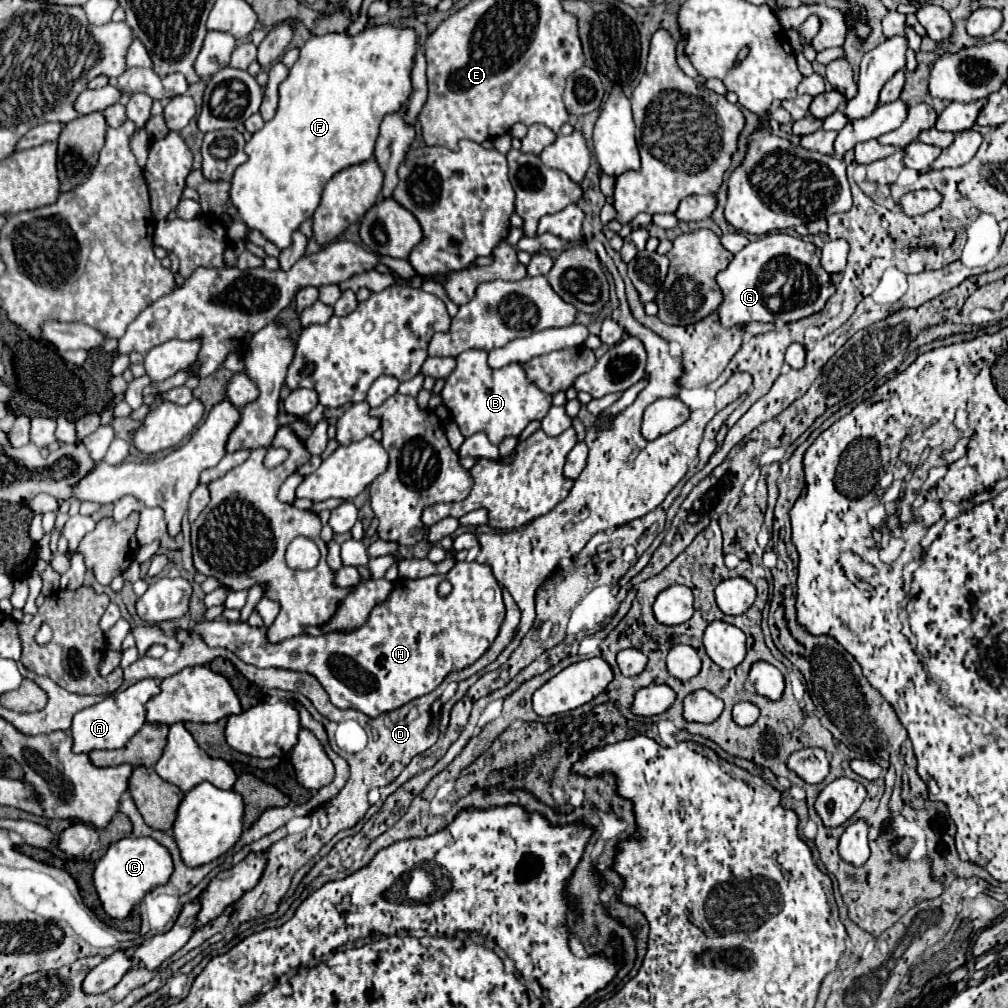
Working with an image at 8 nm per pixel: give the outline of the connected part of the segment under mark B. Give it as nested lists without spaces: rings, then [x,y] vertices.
[[[474,349],[456,357],[458,365],[446,377],[442,401],[452,413],[452,419],[458,423],[464,437],[482,431],[494,445],[498,445],[504,437],[518,437],[530,421],[544,419],[552,407],[552,395],[546,395],[534,383],[530,383],[518,363],[510,363],[502,369],[492,369],[486,363],[486,357],[486,351]]]

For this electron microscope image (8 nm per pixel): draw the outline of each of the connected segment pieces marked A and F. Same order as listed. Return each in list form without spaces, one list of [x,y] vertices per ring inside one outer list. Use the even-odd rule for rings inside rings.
[[[142,679],[142,681],[134,683],[132,687],[128,687],[124,691],[116,691],[116,693],[108,695],[104,701],[96,703],[88,709],[78,711],[74,715],[72,727],[70,727],[70,733],[72,733],[72,739],[74,739],[72,751],[74,753],[90,753],[94,749],[120,749],[120,747],[124,747],[126,741],[132,735],[136,735],[140,731],[140,727],[144,725],[144,721],[146,721],[144,705],[158,691],[160,691],[158,681]]]
[[[392,25],[366,27],[360,35],[354,35],[354,37],[350,37],[346,33],[328,33],[328,35],[322,35],[322,37],[312,35],[306,41],[306,45],[300,49],[300,57],[298,57],[296,65],[290,69],[288,79],[280,85],[280,105],[278,105],[278,111],[276,111],[274,119],[268,121],[260,131],[256,131],[252,135],[252,139],[246,143],[248,161],[234,171],[234,177],[230,181],[232,183],[230,203],[236,207],[240,221],[244,221],[248,225],[248,229],[260,231],[266,237],[266,241],[274,243],[278,249],[290,247],[292,233],[300,227],[302,221],[306,221],[306,219],[310,219],[314,215],[314,211],[316,211],[316,207],[320,203],[324,185],[332,179],[332,175],[336,175],[338,171],[342,171],[342,169],[346,169],[350,165],[358,165],[358,163],[368,161],[372,157],[372,151],[374,151],[374,143],[376,143],[376,137],[378,137],[380,121],[384,119],[384,115],[398,111],[408,101],[408,97],[412,93],[410,71],[412,71],[412,63],[414,63],[414,53],[416,53],[416,33],[414,33],[414,29],[402,29],[402,27],[392,27]]]

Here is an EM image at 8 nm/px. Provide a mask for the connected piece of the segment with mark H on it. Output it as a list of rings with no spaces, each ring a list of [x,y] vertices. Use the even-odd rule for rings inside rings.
[[[458,561],[454,569],[446,575],[408,579],[408,585],[406,581],[396,579],[388,599],[378,603],[370,611],[366,623],[354,631],[334,631],[334,633],[324,633],[320,637],[296,635],[280,643],[268,641],[266,627],[250,627],[248,623],[242,623],[242,621],[230,623],[230,621],[216,619],[216,621],[196,625],[194,631],[200,633],[210,647],[224,647],[244,663],[250,663],[256,667],[280,667],[280,669],[310,673],[320,681],[320,685],[330,695],[330,701],[338,709],[358,709],[368,717],[378,717],[382,713],[388,713],[406,705],[416,697],[422,697],[434,691],[448,673],[470,667],[476,659],[480,659],[496,639],[498,629],[504,621],[504,613],[506,611],[502,603],[502,589],[496,577],[492,575],[492,569],[478,561],[472,561],[472,563]],[[444,579],[448,579],[454,585],[454,589],[450,591],[450,595],[440,597],[438,585]]]

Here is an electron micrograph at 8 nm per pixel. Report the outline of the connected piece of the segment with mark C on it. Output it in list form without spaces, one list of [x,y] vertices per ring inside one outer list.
[[[124,837],[108,847],[104,857],[94,867],[94,887],[100,897],[104,911],[112,919],[124,919],[136,907],[136,903],[150,893],[154,887],[168,883],[172,875],[172,857],[166,847],[162,847],[152,837]]]

